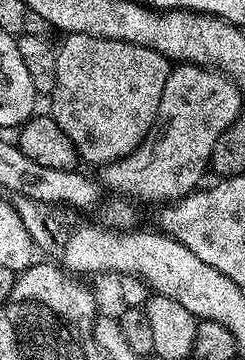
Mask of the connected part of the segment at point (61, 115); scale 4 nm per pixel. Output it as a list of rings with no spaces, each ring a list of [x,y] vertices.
[[[69,34],[63,40],[65,42],[62,44],[59,43],[56,51],[56,87],[50,96],[50,102],[52,102],[50,117],[58,124],[58,128],[62,128],[62,132],[66,132],[66,136],[70,136],[77,155],[83,161],[85,158],[86,161],[93,162],[97,168],[103,168],[110,162],[116,162],[119,158],[125,158],[127,154],[132,154],[134,148],[138,148],[142,144],[142,140],[148,135],[156,119],[158,104],[162,100],[162,88],[166,88],[166,76],[170,76],[172,66],[169,59],[162,57],[158,52],[154,52],[150,48],[139,46],[133,42],[110,40],[109,38],[99,38],[98,36],[90,36],[89,34]]]

